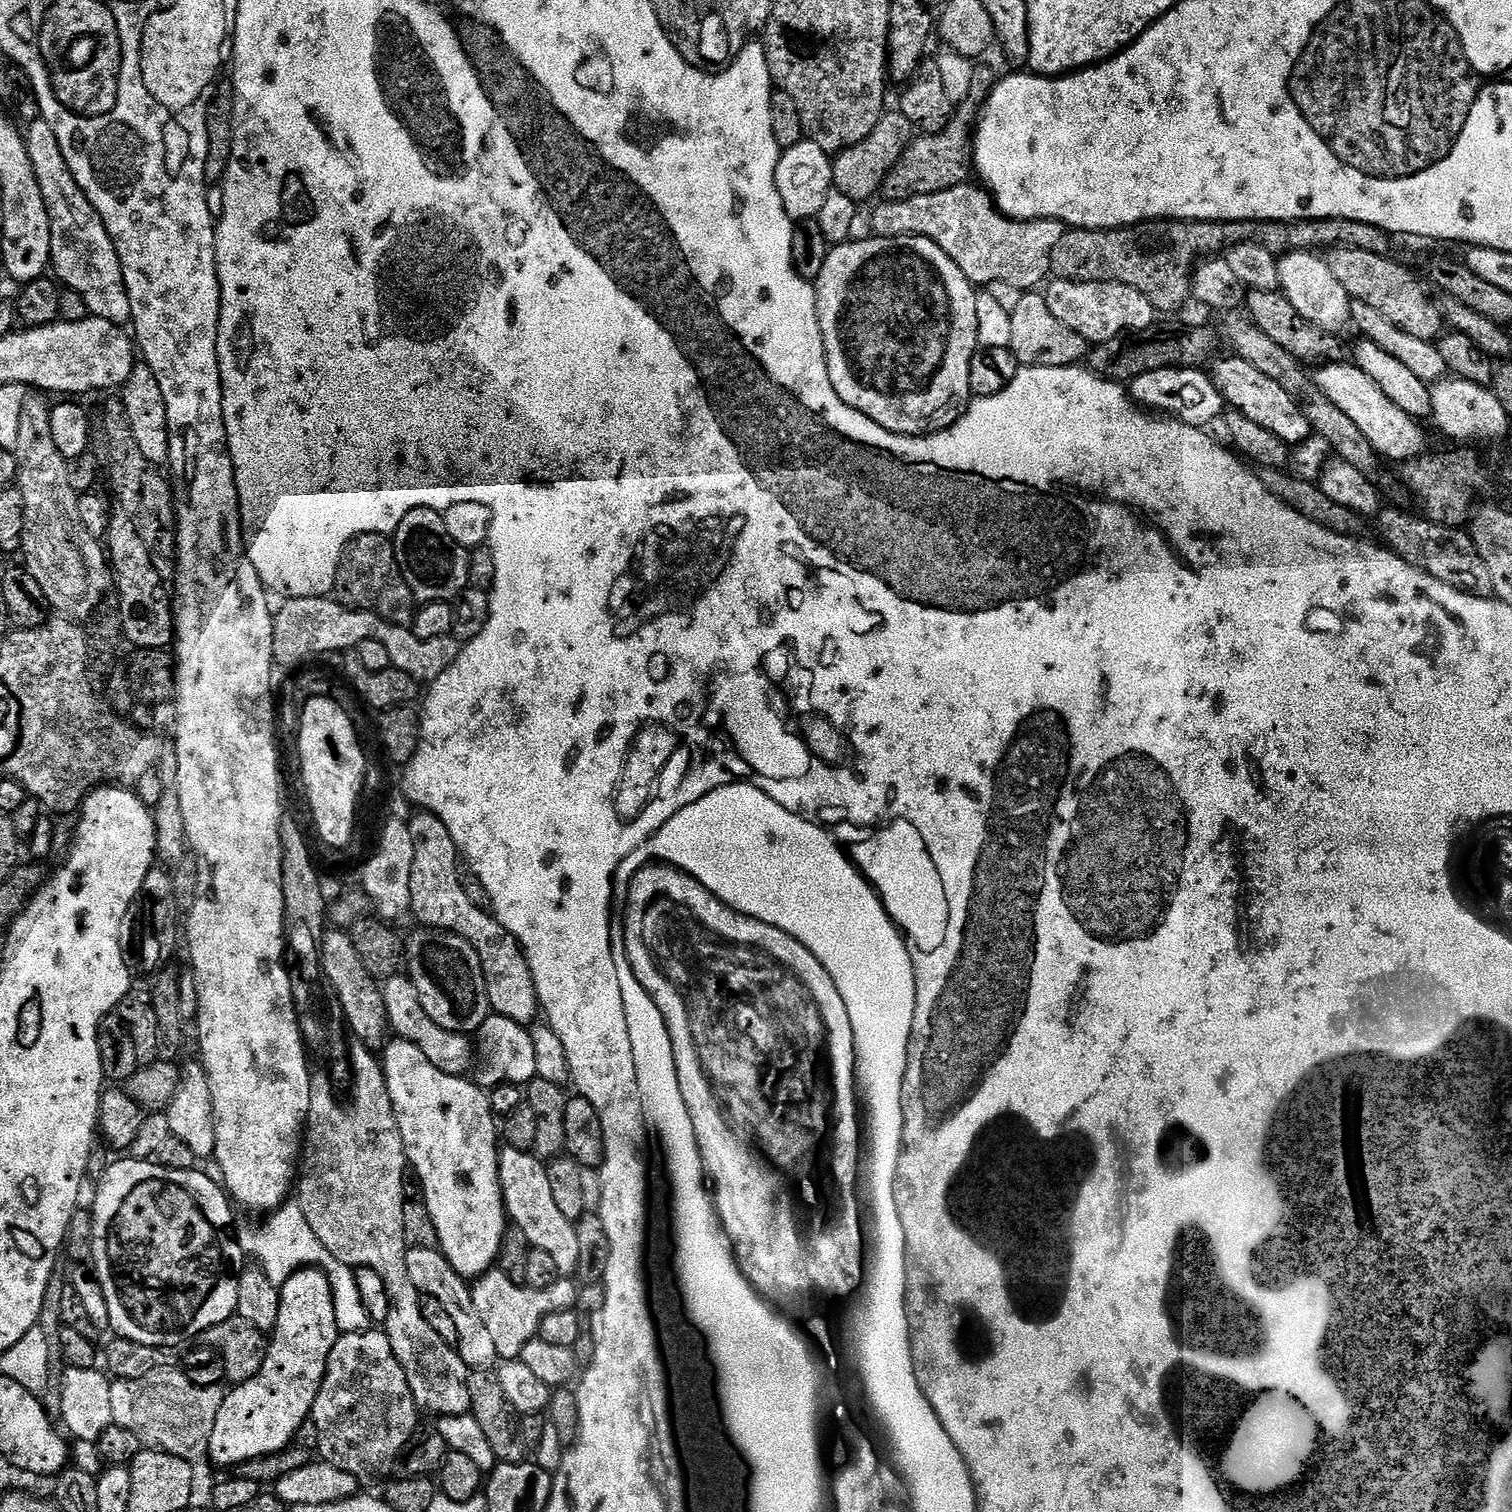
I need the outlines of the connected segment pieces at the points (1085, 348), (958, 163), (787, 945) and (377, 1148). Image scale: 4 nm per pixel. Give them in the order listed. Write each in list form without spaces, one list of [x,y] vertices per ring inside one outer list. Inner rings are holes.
[[[1032,290],[1024,294],[1018,303],[1018,308],[1011,312],[1011,316],[1013,322],[1011,350],[1021,365],[1029,368],[1071,368],[1079,365],[1083,361],[1080,359],[1090,351],[1090,345],[1082,338],[1082,334],[1070,330],[1070,326],[1062,326],[1062,322],[1058,322],[1058,318],[1050,314],[1050,306],[1046,306],[1043,295],[1039,291]]]
[[[982,64],[976,66],[969,97],[971,101],[967,100],[957,107],[946,130],[920,134],[913,139],[895,164],[894,170],[884,180],[882,196],[885,201],[906,201],[924,194],[941,193],[942,190],[954,189],[969,181],[974,166],[972,137],[978,118],[972,103],[976,103],[976,106],[983,105],[997,82],[998,75],[990,67]]]
[[[768,928],[768,932],[764,932],[764,936],[768,936],[768,940],[760,940],[760,936],[756,936],[756,940],[752,940],[752,944],[758,944],[760,947],[768,949],[769,952],[775,953],[786,964],[792,964],[792,968],[804,978],[804,982],[813,991],[814,1002],[824,1010],[824,1018],[828,1022],[830,1036],[832,1036],[833,1064],[836,1064],[837,1084],[839,1084],[837,1111],[840,1112],[840,1143],[838,1154],[833,1162],[833,1174],[836,1178],[842,1176],[846,1178],[857,1178],[859,1175],[858,1170],[860,1168],[861,1171],[862,1168],[862,1160],[860,1164],[862,1138],[860,1142],[858,1112],[866,1110],[866,1093],[862,1091],[862,1078],[856,1068],[856,1047],[854,1046],[853,1027],[850,1023],[850,1012],[846,1007],[846,1002],[842,999],[841,991],[838,990],[838,986],[834,983],[834,978],[831,978],[829,971],[818,962],[815,954],[804,951],[803,946],[797,944],[795,940],[789,939],[788,935],[777,931],[777,929]]]
[[[356,1042],[351,1045],[352,1097],[348,1104],[343,1104],[332,1093],[333,1081],[327,1075],[324,1076],[313,1075],[310,1086],[310,1110],[302,1137],[302,1163],[298,1168],[298,1203],[302,1214],[306,1214],[310,1230],[318,1234],[322,1246],[326,1246],[326,1250],[330,1250],[330,1254],[334,1254],[338,1262],[353,1270],[375,1270],[382,1282],[386,1282],[390,1301],[386,1321],[388,1341],[406,1374],[406,1382],[410,1382],[410,1390],[417,1405],[423,1411],[425,1408],[426,1411],[433,1412],[433,1417],[436,1418],[469,1415],[472,1399],[468,1364],[455,1347],[447,1344],[442,1335],[423,1317],[422,1297],[414,1282],[410,1282],[410,1270],[406,1270],[406,1254],[410,1244],[409,1241],[404,1241],[404,1175],[409,1175],[410,1165],[402,1134],[398,1130],[394,1106],[390,1102],[383,1063],[378,1059],[377,1053],[365,1044]]]

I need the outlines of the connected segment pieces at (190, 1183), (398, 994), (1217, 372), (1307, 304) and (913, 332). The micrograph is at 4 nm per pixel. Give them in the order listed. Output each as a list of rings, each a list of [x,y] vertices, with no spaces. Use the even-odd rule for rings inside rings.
[[[125,1158],[117,1164],[112,1164],[104,1172],[100,1180],[100,1189],[96,1192],[96,1201],[92,1204],[92,1260],[98,1282],[102,1286],[102,1294],[106,1294],[106,1306],[110,1310],[111,1331],[117,1337],[124,1337],[144,1346],[175,1349],[175,1344],[183,1340],[195,1341],[198,1334],[218,1326],[222,1322],[232,1319],[237,1315],[239,1278],[246,1268],[244,1252],[232,1233],[232,1208],[233,1201],[227,1191],[217,1181],[208,1177],[207,1171],[170,1170],[152,1160],[133,1160]]]
[[[401,974],[387,977],[386,999],[389,1027],[397,1037],[418,1046],[430,1058],[431,1064],[441,1069],[443,1073],[464,1076],[471,1071],[474,1064],[474,1046],[471,1039],[467,1035],[444,1030],[426,1014],[418,995],[418,988],[414,986],[410,976]]]
[[[1233,354],[1227,356],[1225,360],[1211,365],[1210,375],[1216,383],[1216,388],[1224,395],[1225,401],[1235,411],[1250,418],[1250,422],[1258,422],[1258,426],[1266,426],[1266,430],[1278,434],[1278,438],[1282,438],[1289,446],[1297,446],[1303,443],[1308,436],[1313,435],[1312,424],[1299,400],[1288,394],[1278,382],[1274,382],[1272,378],[1256,370],[1249,362]]]
[[[1313,251],[1289,252],[1279,259],[1280,287],[1297,312],[1312,325],[1340,334],[1344,324],[1351,325],[1353,299],[1342,282],[1331,273],[1328,262]]]
[[[873,235],[872,240],[857,240],[852,238],[847,243],[835,245],[826,258],[825,266],[819,277],[814,281],[816,289],[816,313],[820,319],[820,329],[824,339],[824,352],[828,355],[828,373],[830,382],[846,402],[854,410],[866,414],[878,426],[888,432],[899,436],[930,436],[934,432],[944,432],[952,428],[964,416],[965,410],[974,399],[970,386],[970,366],[979,345],[978,306],[976,305],[977,289],[958,270],[954,258],[925,236],[878,236]]]

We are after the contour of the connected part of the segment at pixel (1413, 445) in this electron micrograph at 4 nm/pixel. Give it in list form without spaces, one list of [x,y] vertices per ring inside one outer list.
[[[1325,363],[1318,368],[1321,369],[1317,373],[1315,372],[1315,382],[1325,396],[1358,424],[1359,430],[1374,446],[1379,457],[1403,462],[1424,454],[1427,446],[1421,423],[1398,408],[1359,365],[1346,363]]]

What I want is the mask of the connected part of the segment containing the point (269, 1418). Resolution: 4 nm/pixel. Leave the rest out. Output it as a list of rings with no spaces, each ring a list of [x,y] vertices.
[[[299,1268],[285,1284],[279,1285],[281,1309],[278,1310],[276,1327],[270,1333],[268,1353],[262,1362],[262,1370],[244,1384],[238,1384],[227,1393],[214,1422],[214,1434],[210,1434],[207,1459],[220,1468],[235,1469],[252,1459],[274,1455],[293,1443],[300,1427],[309,1423],[312,1407],[320,1393],[326,1374],[330,1350],[338,1339],[334,1294],[328,1275],[319,1268]]]

